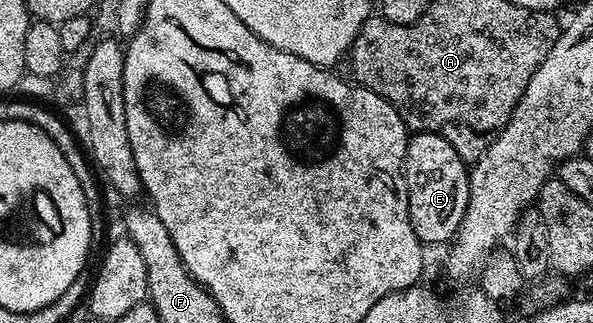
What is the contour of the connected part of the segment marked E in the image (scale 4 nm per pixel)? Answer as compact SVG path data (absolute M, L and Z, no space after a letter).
M433 132L409 135L404 159L404 187L408 193L410 222L421 245L447 245L455 237L468 209L469 175L469 165L458 154L458 150L446 142L446 138Z

